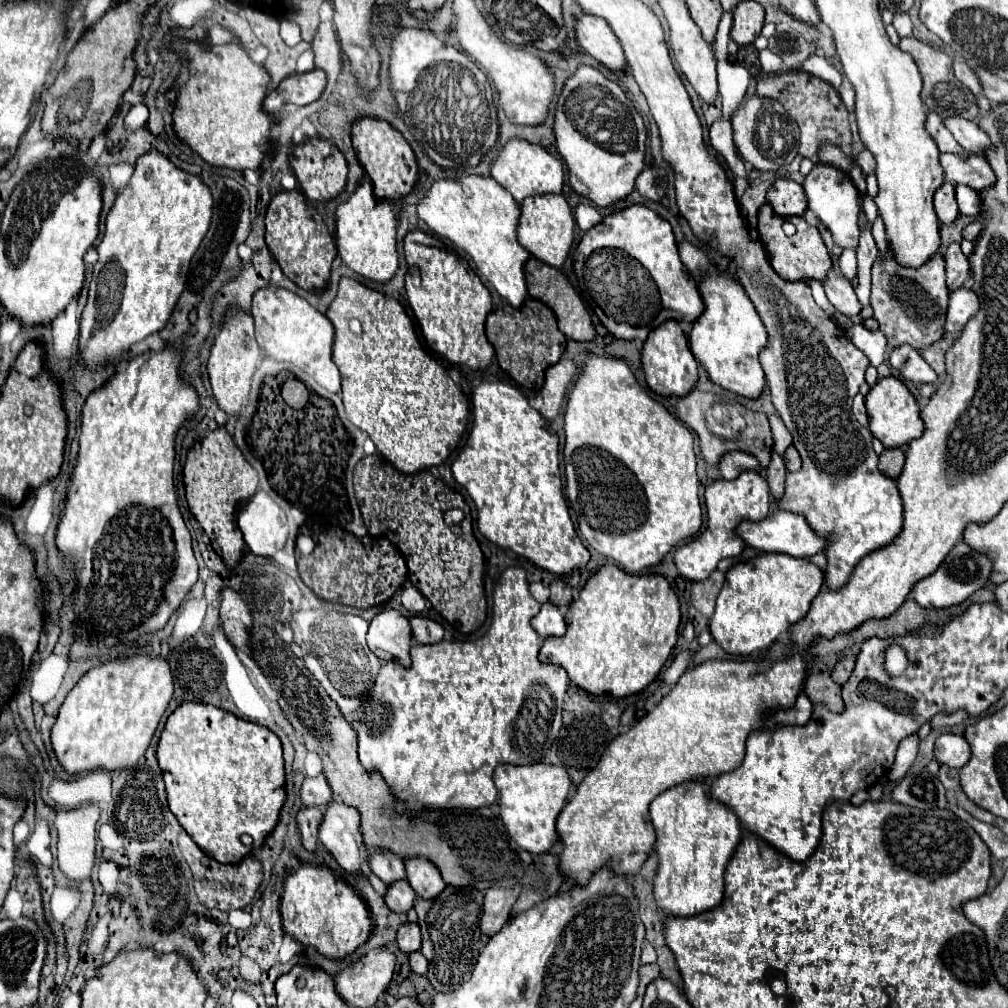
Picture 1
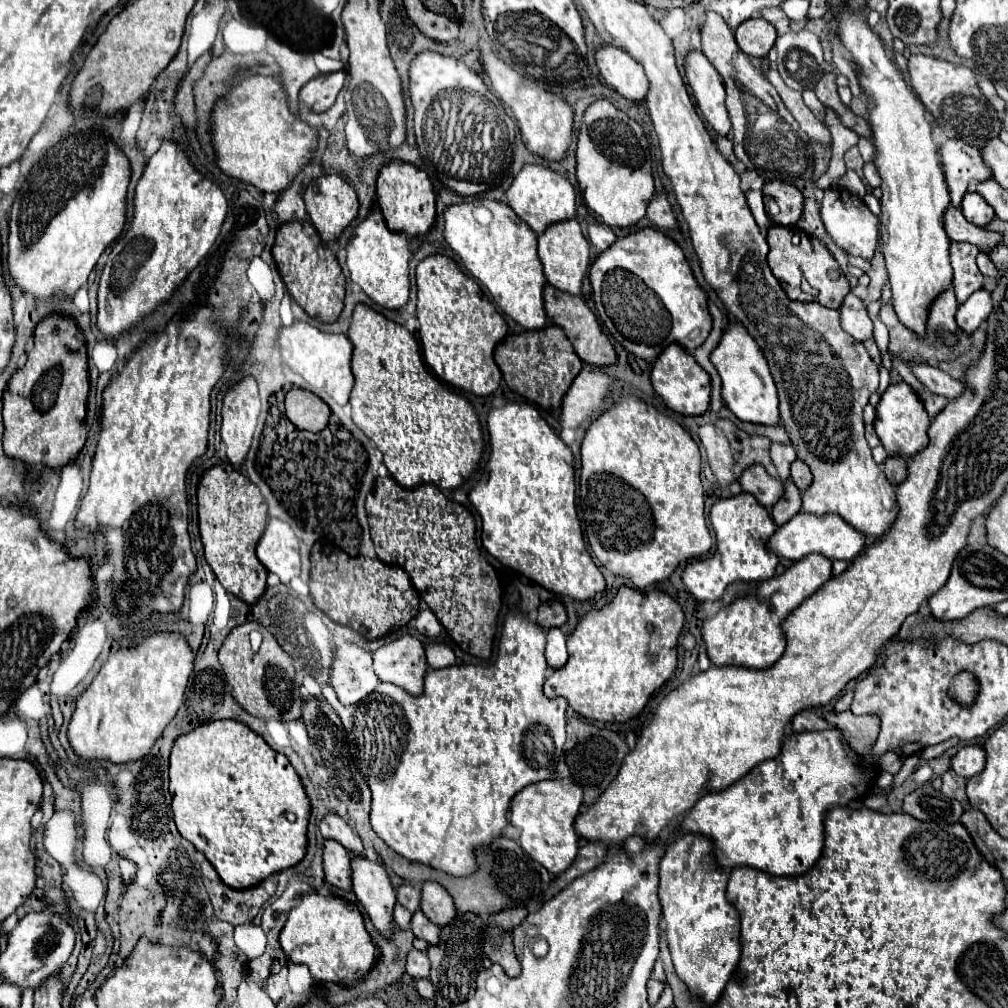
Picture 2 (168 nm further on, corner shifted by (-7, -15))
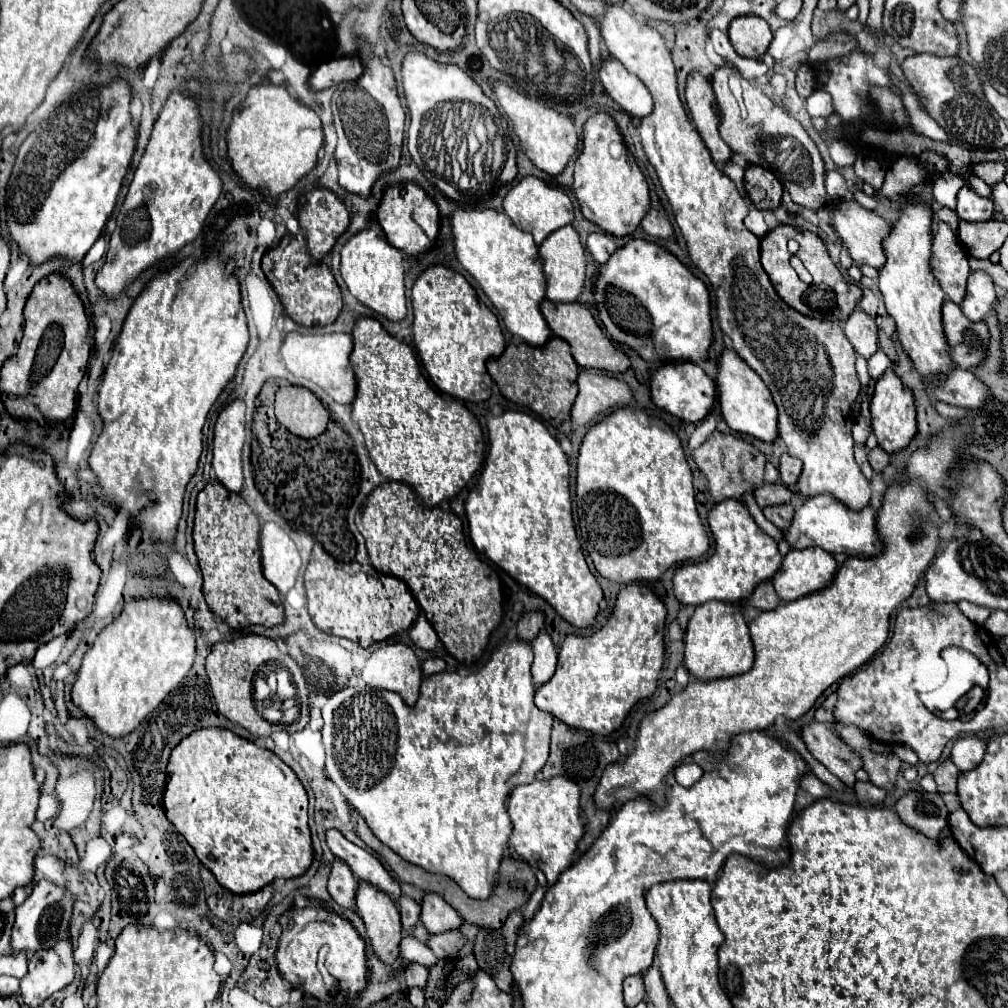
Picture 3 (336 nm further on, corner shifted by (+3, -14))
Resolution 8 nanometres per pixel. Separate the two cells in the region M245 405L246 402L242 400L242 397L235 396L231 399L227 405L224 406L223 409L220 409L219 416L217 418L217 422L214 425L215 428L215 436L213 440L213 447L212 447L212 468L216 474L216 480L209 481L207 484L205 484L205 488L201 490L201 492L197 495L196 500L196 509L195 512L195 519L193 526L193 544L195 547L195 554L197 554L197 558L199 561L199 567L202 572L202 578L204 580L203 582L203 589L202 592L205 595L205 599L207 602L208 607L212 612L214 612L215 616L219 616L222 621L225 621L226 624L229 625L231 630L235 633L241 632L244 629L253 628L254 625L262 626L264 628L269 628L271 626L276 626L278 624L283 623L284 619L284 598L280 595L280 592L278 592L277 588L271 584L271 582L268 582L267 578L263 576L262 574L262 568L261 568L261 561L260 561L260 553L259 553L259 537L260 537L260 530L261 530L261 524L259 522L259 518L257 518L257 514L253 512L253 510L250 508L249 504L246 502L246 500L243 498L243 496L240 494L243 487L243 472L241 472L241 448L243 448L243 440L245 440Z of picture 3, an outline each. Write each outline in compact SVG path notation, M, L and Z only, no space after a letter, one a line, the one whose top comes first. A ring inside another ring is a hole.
M235 396L220 409L211 449L216 480L236 493L241 493L243 487L241 448L245 440L245 405L242 397Z
M218 480L207 482L197 495L193 544L202 572L208 607L235 633L254 625L269 628L283 623L284 598L262 574L257 514L240 493L230 492Z

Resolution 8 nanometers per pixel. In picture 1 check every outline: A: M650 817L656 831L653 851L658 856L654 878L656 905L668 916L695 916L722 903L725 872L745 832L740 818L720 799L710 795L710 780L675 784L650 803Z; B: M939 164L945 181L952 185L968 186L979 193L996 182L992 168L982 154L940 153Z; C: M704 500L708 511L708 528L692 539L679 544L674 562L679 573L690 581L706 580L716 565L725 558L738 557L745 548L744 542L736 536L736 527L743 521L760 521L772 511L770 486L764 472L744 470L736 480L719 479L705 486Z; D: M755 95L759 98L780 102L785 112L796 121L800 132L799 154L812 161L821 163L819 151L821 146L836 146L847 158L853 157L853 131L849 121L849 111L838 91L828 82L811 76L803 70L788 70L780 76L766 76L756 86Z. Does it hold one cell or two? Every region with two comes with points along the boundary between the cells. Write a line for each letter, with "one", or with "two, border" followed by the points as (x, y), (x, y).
A: one
B: one
C: one
D: one

